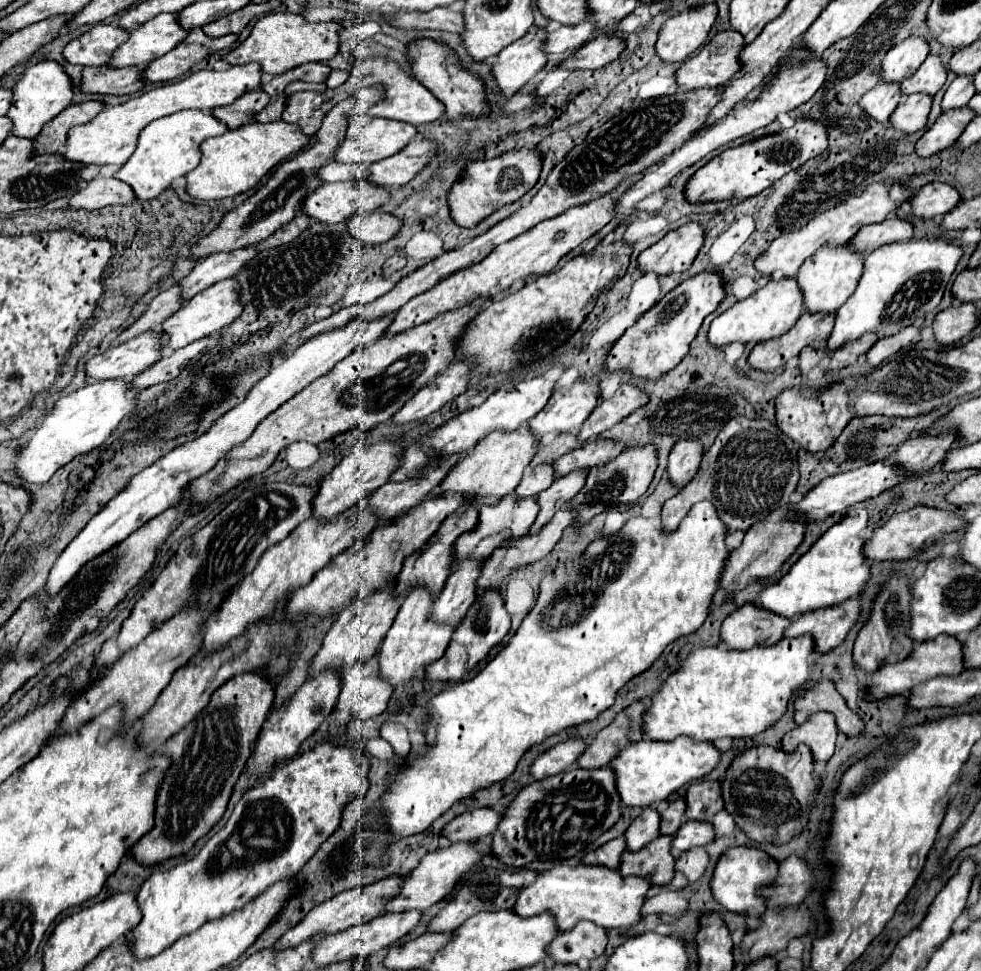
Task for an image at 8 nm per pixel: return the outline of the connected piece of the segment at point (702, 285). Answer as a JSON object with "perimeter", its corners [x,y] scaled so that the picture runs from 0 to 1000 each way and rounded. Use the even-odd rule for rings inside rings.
{"perimeter":[[[718,279],[705,287],[699,287],[636,341],[636,345],[620,361],[616,380],[620,384],[638,382],[654,390],[673,390],[697,370],[718,326],[724,324],[736,308],[738,298],[732,281]]]}

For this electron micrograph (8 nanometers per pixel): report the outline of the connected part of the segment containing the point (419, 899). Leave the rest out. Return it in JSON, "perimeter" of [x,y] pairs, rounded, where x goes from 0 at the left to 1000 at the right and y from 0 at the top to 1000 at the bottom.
{"perimeter":[[[461,868],[453,874],[444,874],[440,878],[434,878],[428,887],[428,891],[416,899],[412,911],[410,911],[410,918],[393,932],[393,938],[402,938],[402,940],[408,940],[408,938],[416,938],[416,936],[436,936],[438,932],[442,932],[444,928],[457,924],[465,909],[477,899],[481,897],[491,883],[497,883],[502,881],[502,870],[493,870],[493,872],[487,872],[487,868]]]}

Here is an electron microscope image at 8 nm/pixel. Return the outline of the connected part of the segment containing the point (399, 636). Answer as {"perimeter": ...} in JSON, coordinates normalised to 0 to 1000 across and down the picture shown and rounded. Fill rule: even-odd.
{"perimeter":[[[426,607],[420,609],[414,619],[408,623],[406,633],[398,646],[398,650],[393,652],[387,673],[385,673],[385,685],[387,685],[387,697],[404,708],[410,708],[414,703],[418,703],[424,697],[426,689],[432,689],[434,685],[442,683],[444,679],[449,679],[459,662],[459,656],[463,652],[463,646],[459,644],[451,644],[444,642],[440,637],[440,617],[438,613],[434,613],[434,609]]]}

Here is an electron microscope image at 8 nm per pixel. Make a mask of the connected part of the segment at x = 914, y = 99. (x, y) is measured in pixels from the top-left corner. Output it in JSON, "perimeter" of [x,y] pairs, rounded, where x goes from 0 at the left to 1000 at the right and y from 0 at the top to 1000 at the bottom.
{"perimeter":[[[930,98],[928,102],[919,104],[913,110],[913,114],[907,118],[909,131],[924,139],[930,139],[942,133],[946,116],[948,116],[948,106],[950,102],[944,102],[944,98]]]}

